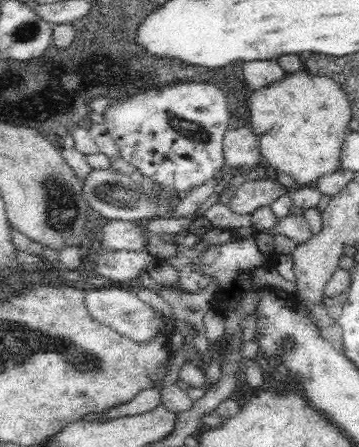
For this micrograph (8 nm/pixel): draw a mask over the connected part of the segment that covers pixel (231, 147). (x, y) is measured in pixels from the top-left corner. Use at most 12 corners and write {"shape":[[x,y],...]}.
{"shape":[[249,126],[227,131],[225,166],[251,169],[265,163]]}

